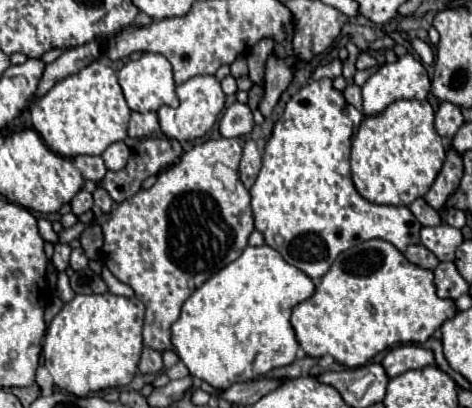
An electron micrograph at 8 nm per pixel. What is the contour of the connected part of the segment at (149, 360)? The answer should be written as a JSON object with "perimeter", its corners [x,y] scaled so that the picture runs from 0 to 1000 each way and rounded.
{"perimeter":[[[305,850],[292,904],[297,904],[301,914],[335,914],[343,900],[347,900],[347,895],[343,895],[343,865],[331,860],[331,855]]]}

